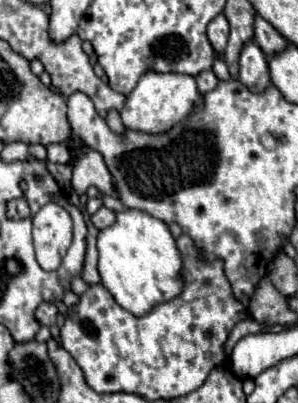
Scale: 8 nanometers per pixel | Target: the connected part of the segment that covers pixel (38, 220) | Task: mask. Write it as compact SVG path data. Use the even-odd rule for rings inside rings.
M55 202L45 204L33 216L33 242L35 256L43 270L59 264L71 246L71 216Z

